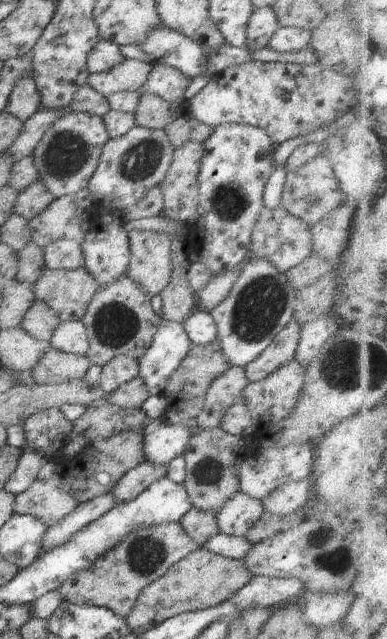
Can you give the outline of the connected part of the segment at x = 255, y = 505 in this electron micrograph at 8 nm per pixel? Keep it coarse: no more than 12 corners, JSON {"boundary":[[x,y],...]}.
{"boundary":[[238,492],[216,516],[221,534],[246,537],[265,514]]}

